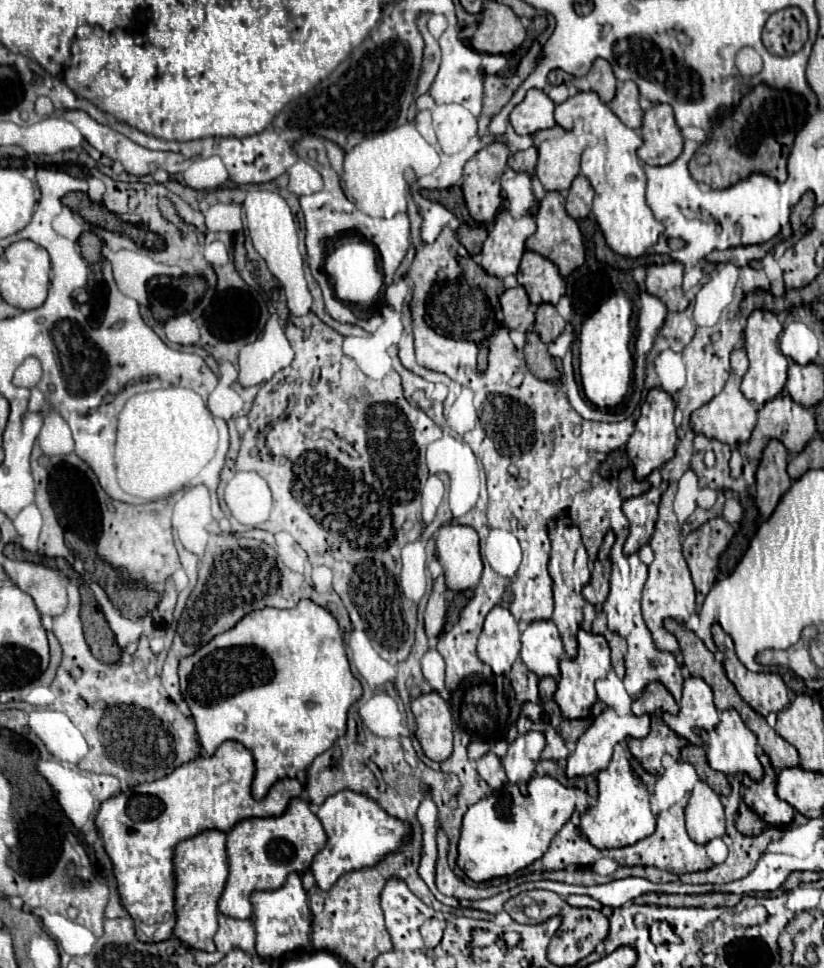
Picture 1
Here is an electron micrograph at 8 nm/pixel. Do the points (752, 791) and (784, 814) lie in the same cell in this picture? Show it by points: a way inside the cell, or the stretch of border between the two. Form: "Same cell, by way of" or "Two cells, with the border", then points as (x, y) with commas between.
Same cell, by way of (771, 802)

